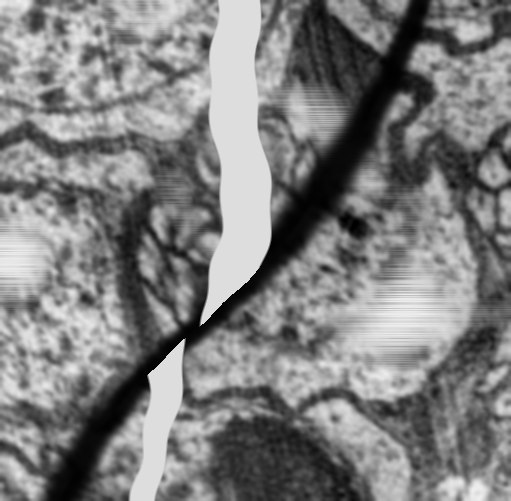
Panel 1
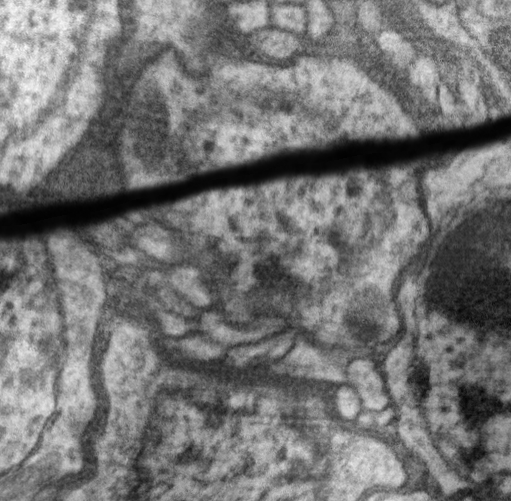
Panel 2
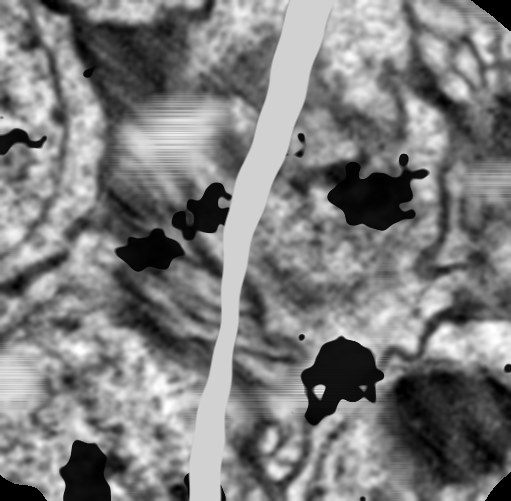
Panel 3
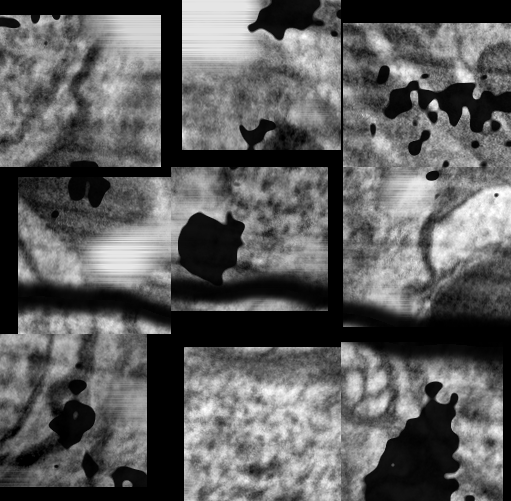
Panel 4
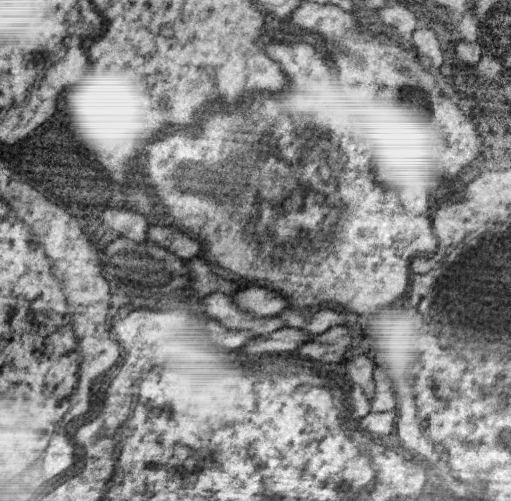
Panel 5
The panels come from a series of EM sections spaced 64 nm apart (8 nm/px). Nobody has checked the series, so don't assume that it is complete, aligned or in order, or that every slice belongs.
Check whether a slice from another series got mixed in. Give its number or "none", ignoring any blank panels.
none

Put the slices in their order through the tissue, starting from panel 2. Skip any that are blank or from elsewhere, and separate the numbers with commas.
2, 1, 4, 3, 5

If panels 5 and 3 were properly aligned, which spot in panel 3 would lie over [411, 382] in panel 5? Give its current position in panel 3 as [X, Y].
[326, 451]

